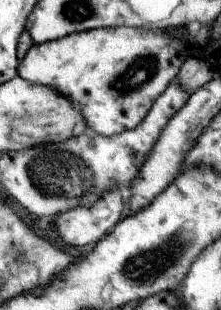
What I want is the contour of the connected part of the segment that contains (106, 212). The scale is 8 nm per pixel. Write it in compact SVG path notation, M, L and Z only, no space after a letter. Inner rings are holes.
M111 187L89 207L73 207L53 217L55 231L63 243L71 247L85 247L105 237L118 223L123 211L125 198L122 192Z

